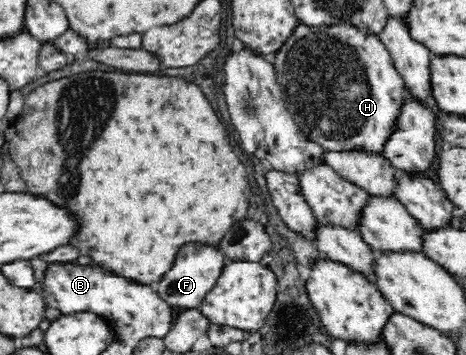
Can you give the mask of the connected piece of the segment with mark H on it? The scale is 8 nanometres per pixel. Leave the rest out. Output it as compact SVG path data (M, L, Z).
M299 22L271 58L282 87L286 109L309 139L323 146L325 152L356 148L383 152L384 143L392 134L392 124L396 122L400 102L404 98L404 81L378 33L363 24L356 26L349 22Z

